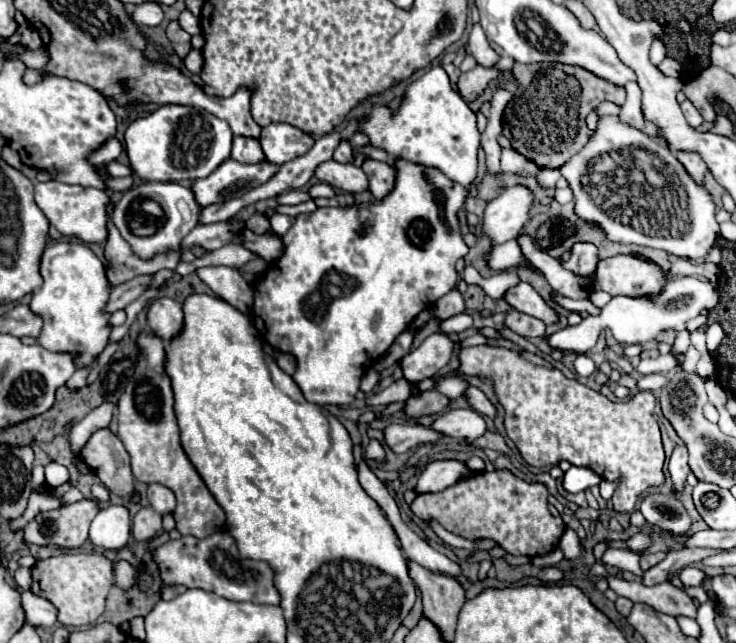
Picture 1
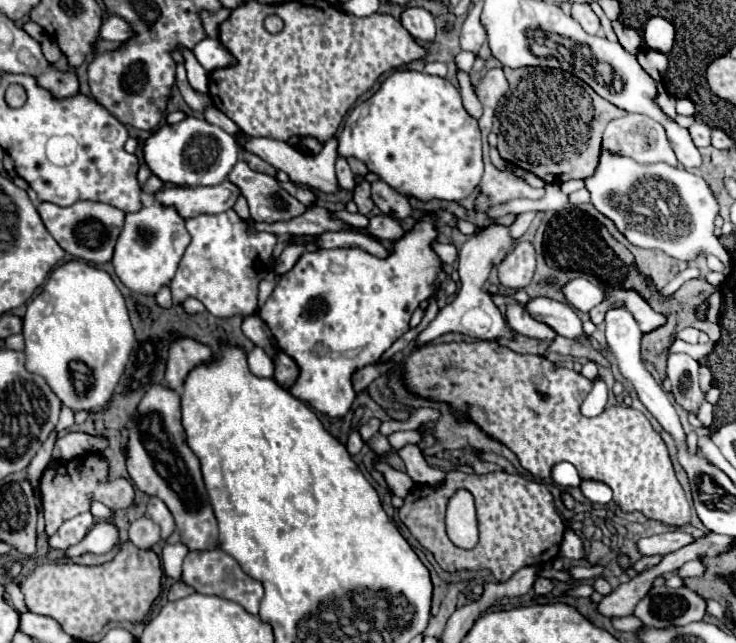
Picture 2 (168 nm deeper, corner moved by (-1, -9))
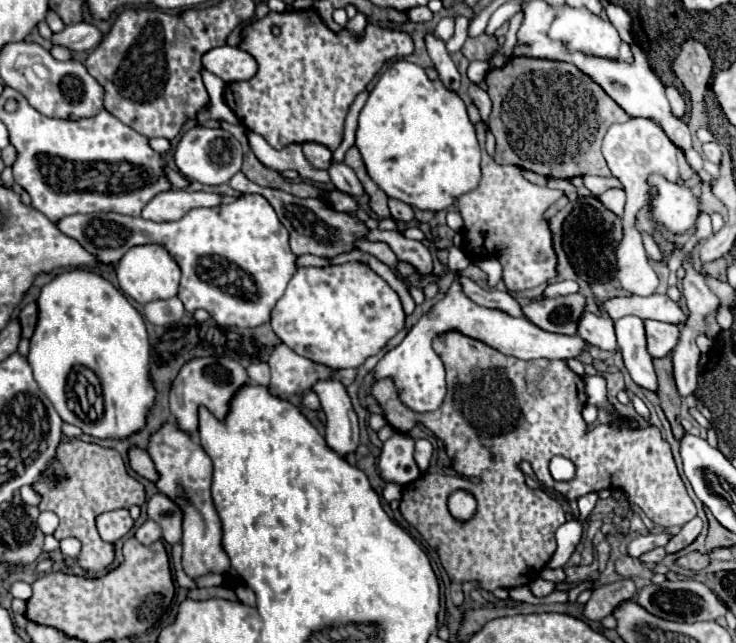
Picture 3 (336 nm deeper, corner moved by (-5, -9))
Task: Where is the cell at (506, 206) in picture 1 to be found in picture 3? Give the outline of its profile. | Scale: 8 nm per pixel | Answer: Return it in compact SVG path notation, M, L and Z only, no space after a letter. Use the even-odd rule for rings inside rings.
M455 275L455 281L451 289L445 293L445 297L431 307L429 313L425 313L417 325L411 327L409 335L403 339L403 343L395 349L391 349L375 367L373 377L383 379L383 377L393 377L395 385L399 389L401 401L417 411L435 411L441 407L445 395L447 395L447 383L445 383L445 371L439 355L435 355L431 343L437 335L443 335L447 331L459 331L471 339L477 339L505 355L513 355L517 359L571 359L577 357L581 351L585 351L587 343L579 335L557 335L549 331L541 331L539 327L533 327L523 317L511 317L505 311L499 309L489 309L481 307L475 301L471 301L461 285L461 275Z

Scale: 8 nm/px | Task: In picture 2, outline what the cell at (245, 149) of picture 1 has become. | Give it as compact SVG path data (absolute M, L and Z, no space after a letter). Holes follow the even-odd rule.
M239 161L227 179L237 185L241 195L247 199L251 219L257 223L291 221L297 215L303 215L307 209L303 203L283 191L273 177L251 171L245 161Z

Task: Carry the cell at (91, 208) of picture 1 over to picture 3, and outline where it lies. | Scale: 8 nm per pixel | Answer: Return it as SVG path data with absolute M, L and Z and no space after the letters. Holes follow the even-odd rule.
M243 195L219 207L193 209L175 223L155 223L119 213L75 213L63 217L57 227L61 233L79 241L99 263L109 265L117 263L137 243L165 243L181 267L181 291L177 297L181 297L185 309L189 313L205 309L225 327L239 327L239 317L245 327L267 323L273 305L297 271L297 257L289 251L289 235L273 207L261 195Z

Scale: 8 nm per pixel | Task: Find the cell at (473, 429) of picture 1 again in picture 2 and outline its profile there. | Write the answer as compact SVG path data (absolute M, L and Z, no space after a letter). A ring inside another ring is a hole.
M397 431L397 433L391 433L387 439L391 443L391 449L399 451L401 447L405 447L409 443L419 443L421 435L419 435L419 431Z

